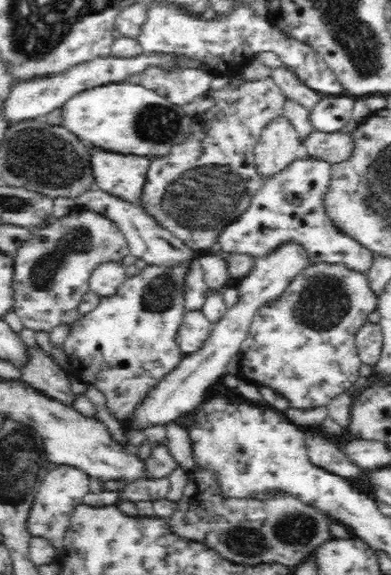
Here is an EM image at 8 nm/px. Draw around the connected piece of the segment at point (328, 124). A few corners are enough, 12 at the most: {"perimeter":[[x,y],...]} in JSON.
{"perimeter":[[323,95],[309,109],[316,130],[336,132],[350,121],[354,97]]}

